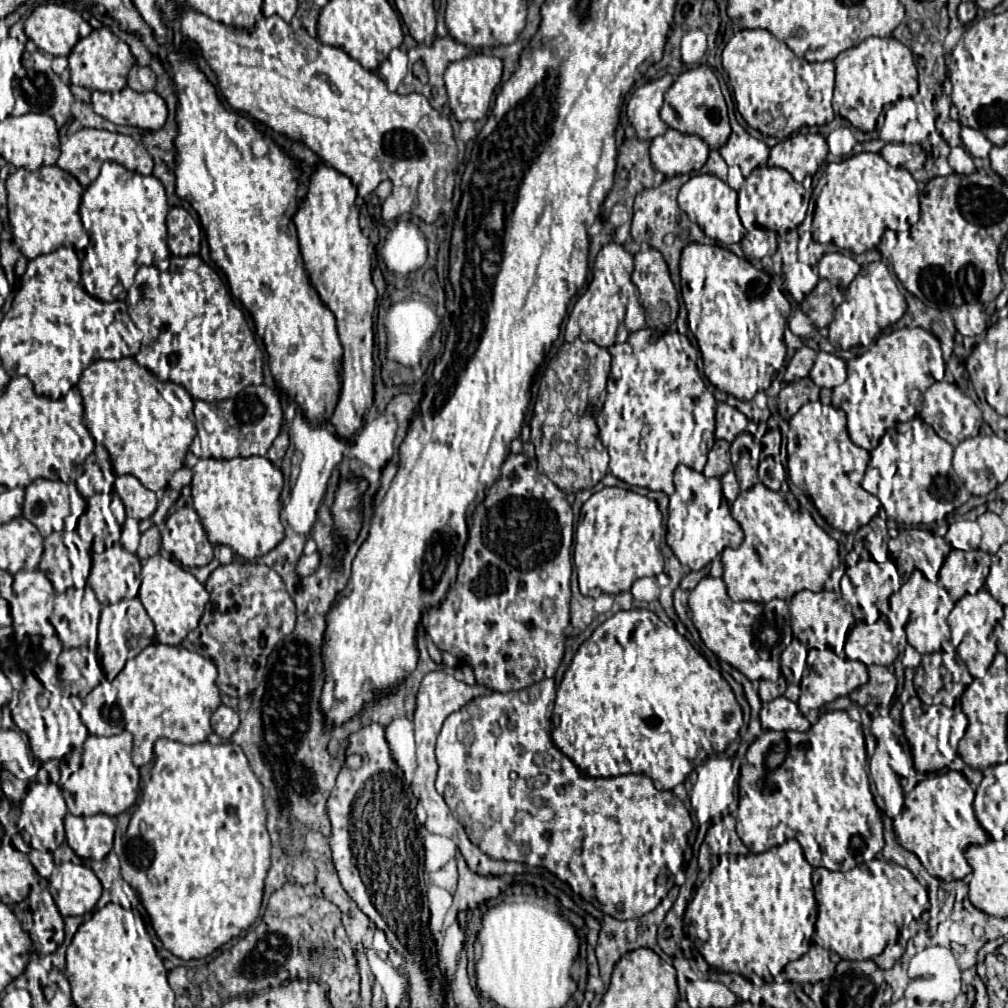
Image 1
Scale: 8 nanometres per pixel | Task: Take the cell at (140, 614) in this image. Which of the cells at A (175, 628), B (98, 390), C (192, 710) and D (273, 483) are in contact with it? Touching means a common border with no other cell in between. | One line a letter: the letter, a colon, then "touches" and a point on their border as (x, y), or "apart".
A: touches (148, 616)
B: apart
C: touches (131, 658)
D: apart

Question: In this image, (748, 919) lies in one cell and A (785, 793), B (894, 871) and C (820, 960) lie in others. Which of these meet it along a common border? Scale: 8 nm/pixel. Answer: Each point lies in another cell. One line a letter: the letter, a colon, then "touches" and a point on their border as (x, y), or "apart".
A: touches (784, 842)
B: touches (817, 910)
C: touches (798, 958)

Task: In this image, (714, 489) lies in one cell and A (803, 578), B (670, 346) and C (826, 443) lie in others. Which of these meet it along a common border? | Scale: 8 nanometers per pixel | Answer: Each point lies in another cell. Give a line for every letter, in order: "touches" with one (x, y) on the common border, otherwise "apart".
A: touches (740, 528)
B: touches (674, 471)
C: apart

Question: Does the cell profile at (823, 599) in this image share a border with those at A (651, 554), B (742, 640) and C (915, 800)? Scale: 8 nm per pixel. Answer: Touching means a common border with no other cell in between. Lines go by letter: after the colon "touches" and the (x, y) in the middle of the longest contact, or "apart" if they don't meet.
A: apart
B: touches (789, 617)
C: apart

